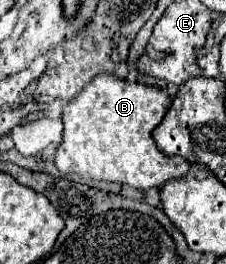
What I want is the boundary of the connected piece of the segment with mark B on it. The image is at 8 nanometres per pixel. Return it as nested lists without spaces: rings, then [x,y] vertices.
[[[110,74],[96,76],[76,96],[76,100],[64,108],[64,114],[62,114],[64,140],[56,152],[56,160],[54,160],[56,168],[62,174],[80,174],[80,176],[88,176],[92,180],[128,184],[136,190],[160,188],[168,180],[178,180],[178,178],[186,176],[190,166],[184,160],[172,160],[172,158],[164,156],[152,138],[152,130],[162,122],[168,106],[170,106],[170,100],[168,100],[166,92],[160,88],[144,86],[138,82],[130,84],[128,80],[118,80],[116,76],[110,76]]]

